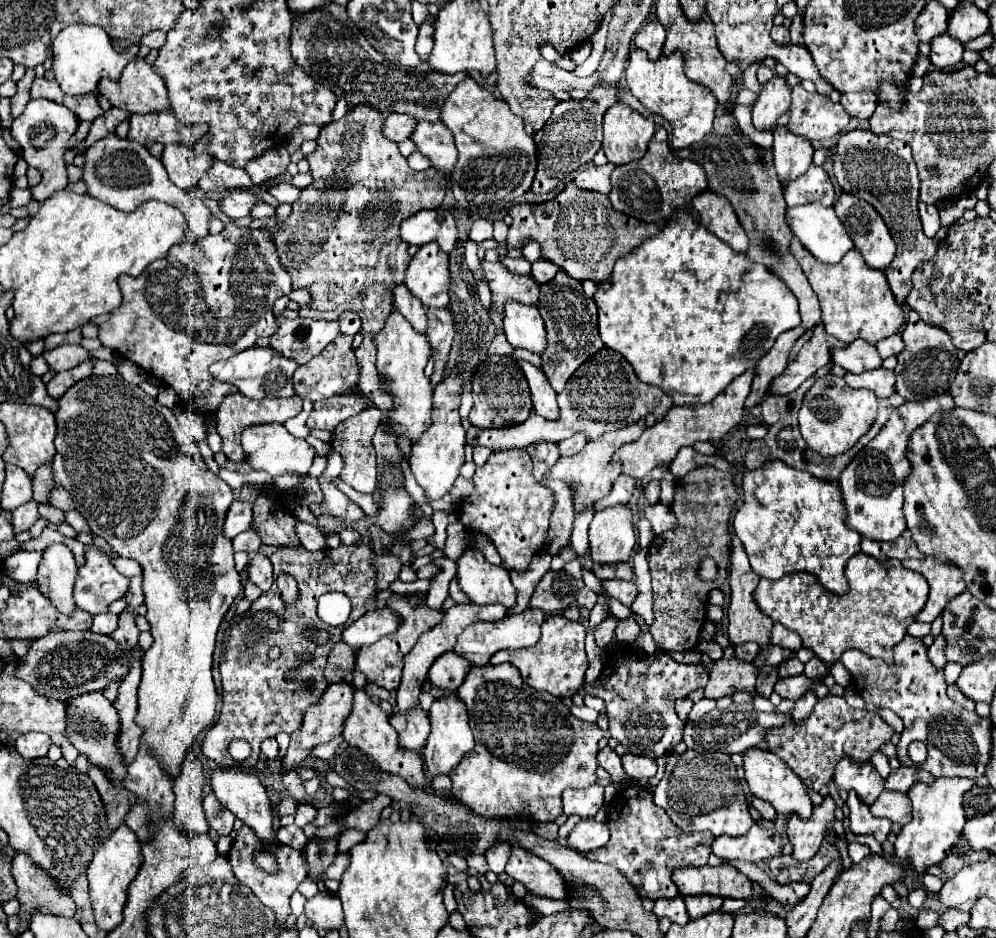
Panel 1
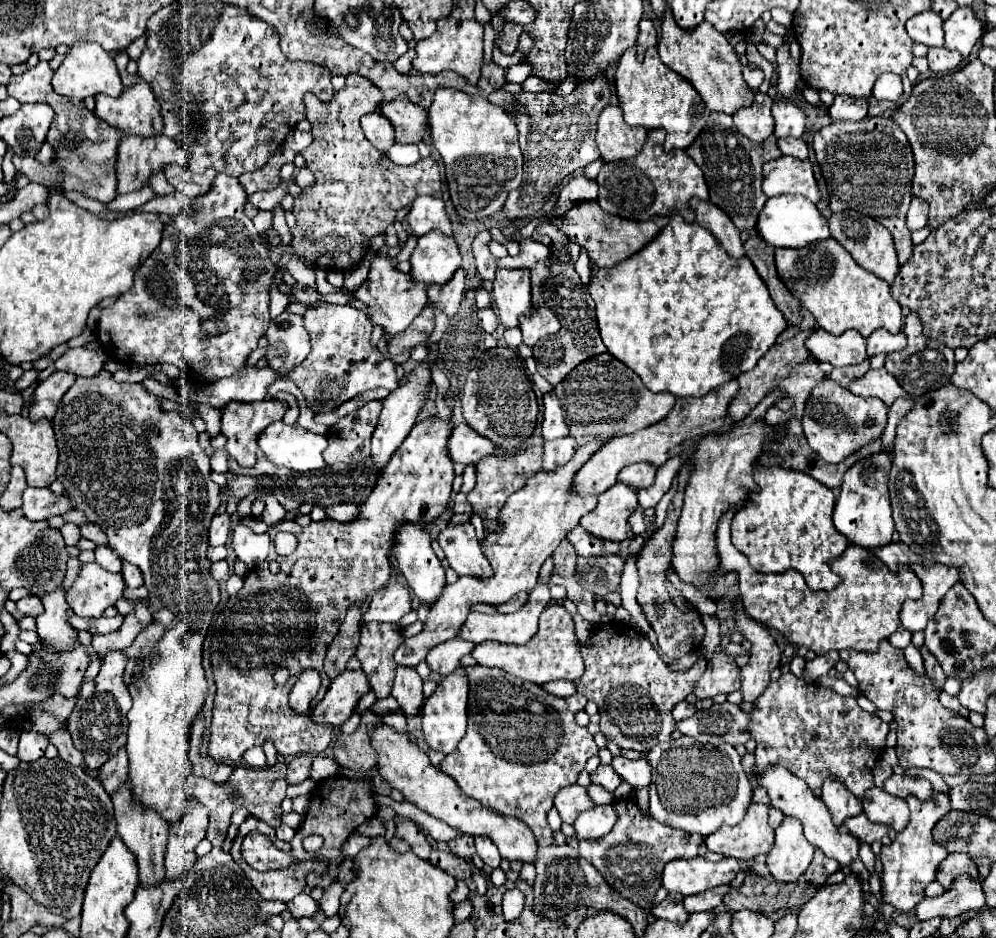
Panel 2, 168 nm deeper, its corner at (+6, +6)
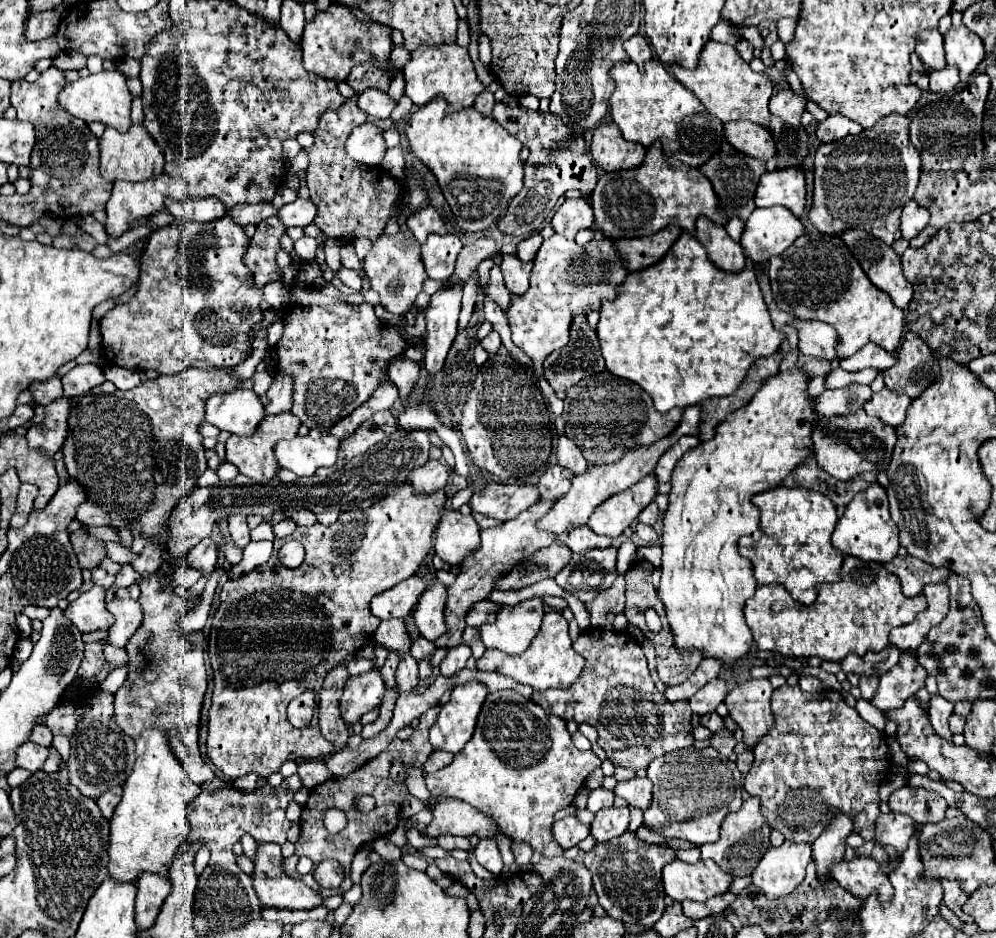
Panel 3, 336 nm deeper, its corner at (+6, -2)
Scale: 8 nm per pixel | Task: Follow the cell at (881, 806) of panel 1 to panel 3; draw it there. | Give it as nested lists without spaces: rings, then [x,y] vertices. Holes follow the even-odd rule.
[[[881,813],[875,823],[875,841],[881,845],[893,845],[899,853],[905,851],[909,837],[915,833],[917,823],[899,813]]]

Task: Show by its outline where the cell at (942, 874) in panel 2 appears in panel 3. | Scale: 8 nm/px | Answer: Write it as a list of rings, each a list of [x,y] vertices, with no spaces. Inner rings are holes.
[[[943,881],[943,903],[961,919],[961,921],[971,921],[971,917],[967,913],[963,913],[963,905],[969,899],[969,895],[965,895],[959,887],[959,883],[955,881]]]

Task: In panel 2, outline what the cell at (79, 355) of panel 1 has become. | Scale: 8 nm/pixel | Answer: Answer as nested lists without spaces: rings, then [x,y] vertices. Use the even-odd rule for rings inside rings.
[[[69,349],[61,359],[57,359],[57,371],[69,371],[75,377],[93,377],[103,369],[103,353],[91,349]]]

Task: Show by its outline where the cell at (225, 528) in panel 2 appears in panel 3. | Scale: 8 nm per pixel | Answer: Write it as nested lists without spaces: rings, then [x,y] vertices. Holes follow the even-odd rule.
[[[203,539],[197,547],[193,547],[191,549],[191,553],[189,553],[189,563],[193,565],[193,567],[201,567],[205,573],[211,573],[213,571],[213,567],[215,567],[215,563],[217,563],[217,545],[213,543],[213,539]]]

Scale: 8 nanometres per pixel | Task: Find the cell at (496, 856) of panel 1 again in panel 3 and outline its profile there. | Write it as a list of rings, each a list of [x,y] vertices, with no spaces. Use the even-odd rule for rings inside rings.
[[[481,839],[477,843],[477,847],[475,847],[475,857],[477,857],[479,865],[483,865],[493,875],[501,873],[503,863],[501,863],[501,855],[499,855],[497,843],[493,839]]]

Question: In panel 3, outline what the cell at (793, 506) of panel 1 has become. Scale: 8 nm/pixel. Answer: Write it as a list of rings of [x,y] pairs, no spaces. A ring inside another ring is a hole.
[[[779,485],[771,491],[753,495],[753,503],[761,511],[763,537],[759,541],[745,539],[745,543],[741,539],[739,551],[753,563],[757,583],[779,583],[799,603],[815,603],[817,585],[837,581],[843,563],[843,553],[831,545],[831,533],[837,523],[833,501],[817,491]]]

